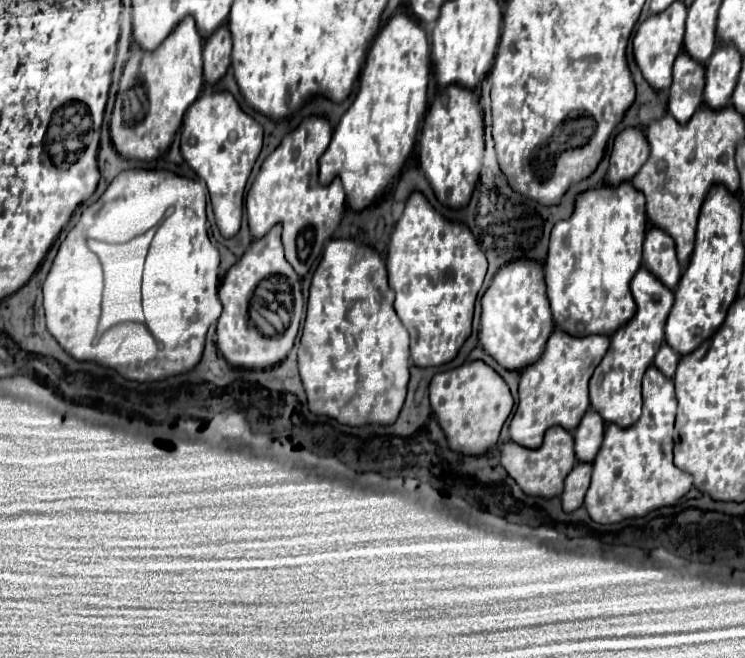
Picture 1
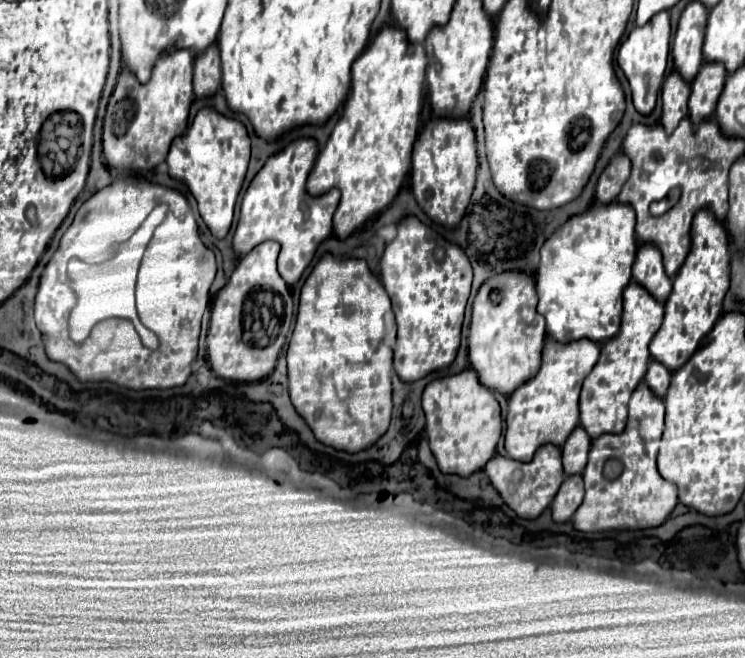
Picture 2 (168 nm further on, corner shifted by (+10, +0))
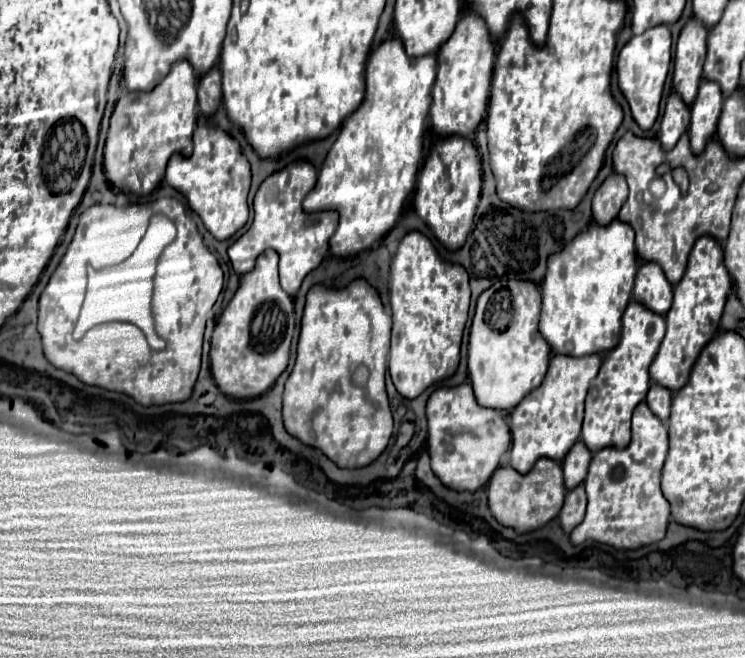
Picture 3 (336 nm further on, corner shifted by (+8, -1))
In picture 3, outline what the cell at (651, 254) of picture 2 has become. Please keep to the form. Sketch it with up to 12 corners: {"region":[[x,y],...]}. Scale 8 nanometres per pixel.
{"region":[[657,264],[635,276],[633,300],[667,314],[673,286]]}

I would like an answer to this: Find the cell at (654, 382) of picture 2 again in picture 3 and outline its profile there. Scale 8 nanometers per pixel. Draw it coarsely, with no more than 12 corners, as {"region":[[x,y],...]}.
{"region":[[659,384],[645,398],[651,412],[667,422],[671,392]]}

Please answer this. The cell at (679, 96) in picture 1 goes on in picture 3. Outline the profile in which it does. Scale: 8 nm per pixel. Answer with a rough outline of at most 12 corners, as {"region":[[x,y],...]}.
{"region":[[677,94],[665,106],[659,132],[671,150],[689,130],[689,108]]}

